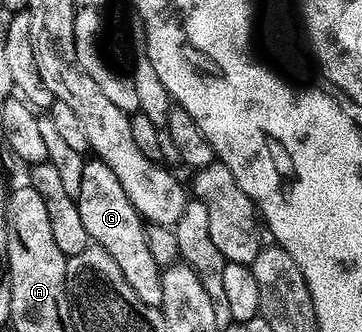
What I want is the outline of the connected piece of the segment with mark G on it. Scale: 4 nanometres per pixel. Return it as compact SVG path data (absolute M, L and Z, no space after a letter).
M99 159L85 160L82 167L82 187L76 196L78 215L82 215L82 223L86 226L88 240L102 248L118 263L122 275L126 275L126 283L134 287L138 299L142 303L160 306L162 303L162 266L154 263L154 255L150 255L148 230L140 213L130 203L126 191L122 191L122 183L118 183L118 175Z

